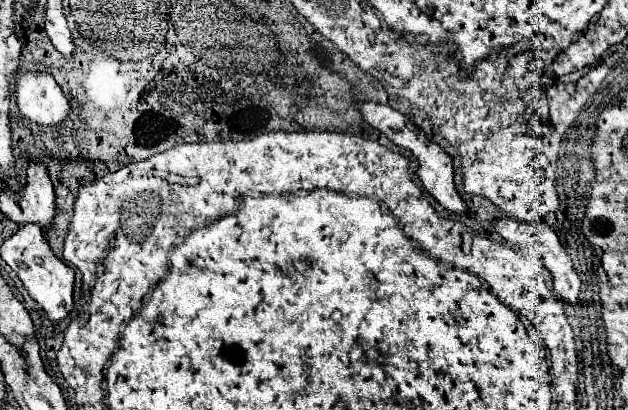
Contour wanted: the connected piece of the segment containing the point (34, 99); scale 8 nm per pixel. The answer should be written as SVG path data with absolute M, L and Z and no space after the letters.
M27 72L17 78L19 112L39 126L55 128L69 116L69 102L47 72Z

